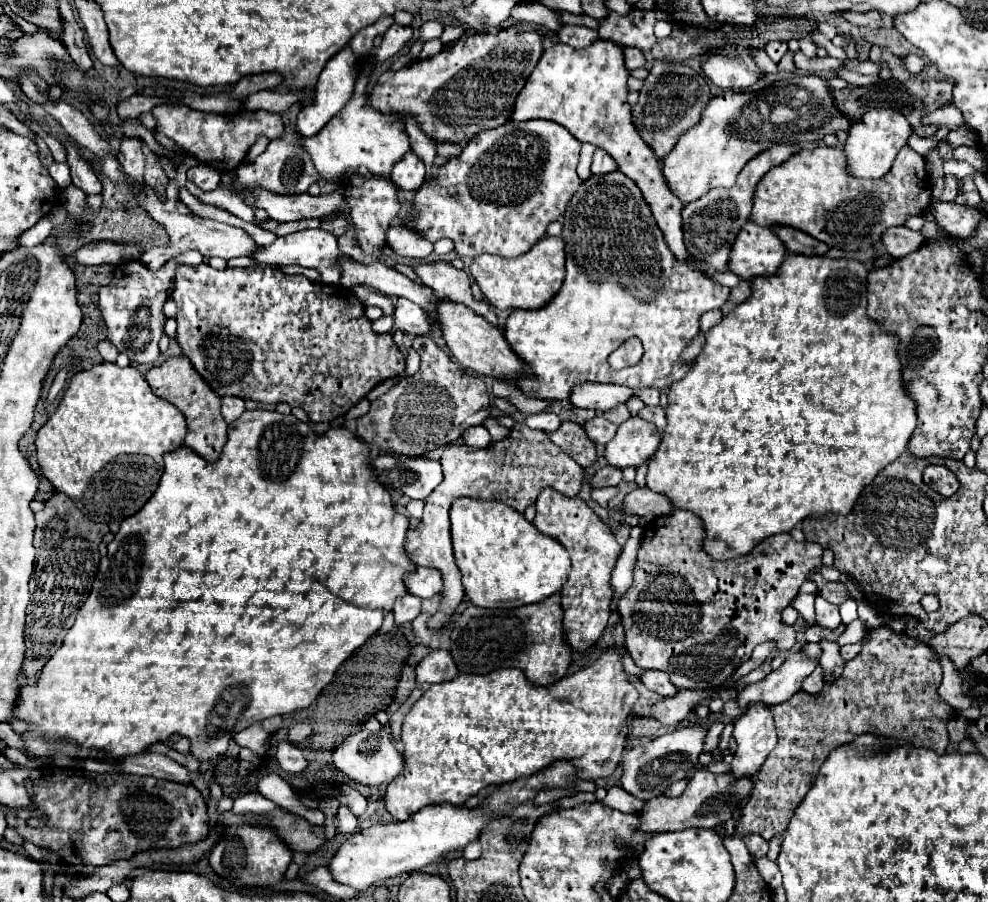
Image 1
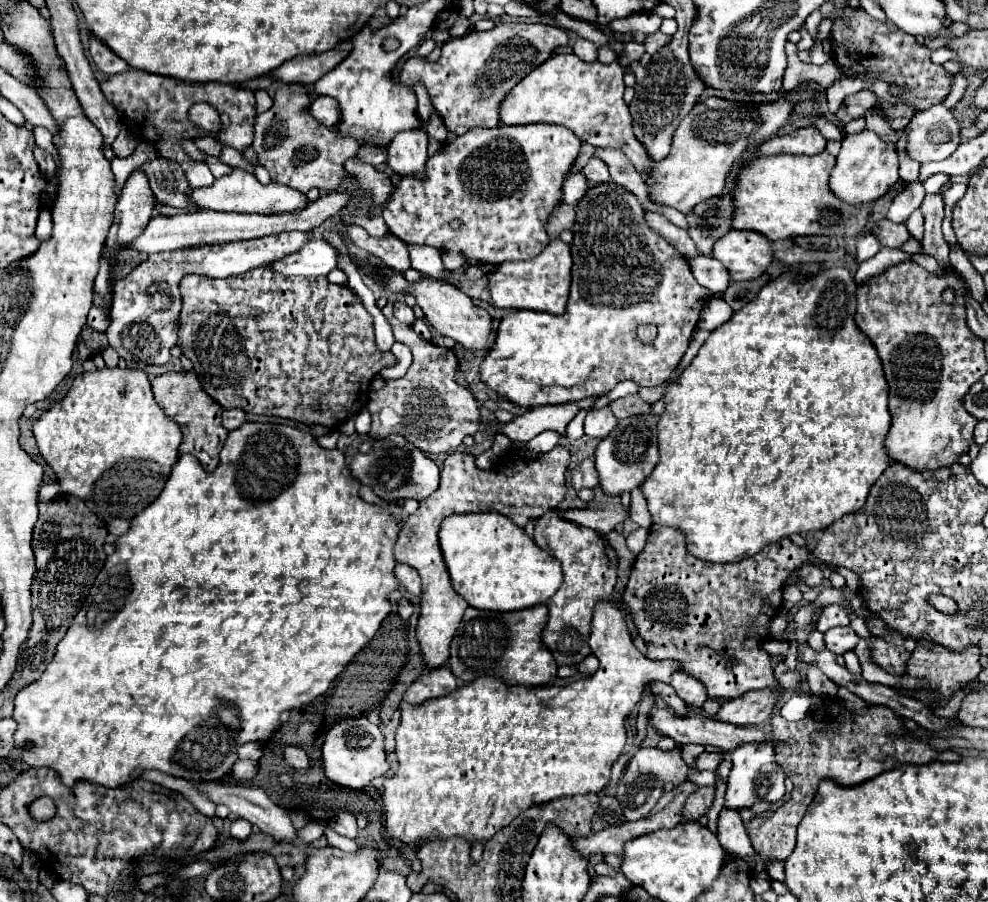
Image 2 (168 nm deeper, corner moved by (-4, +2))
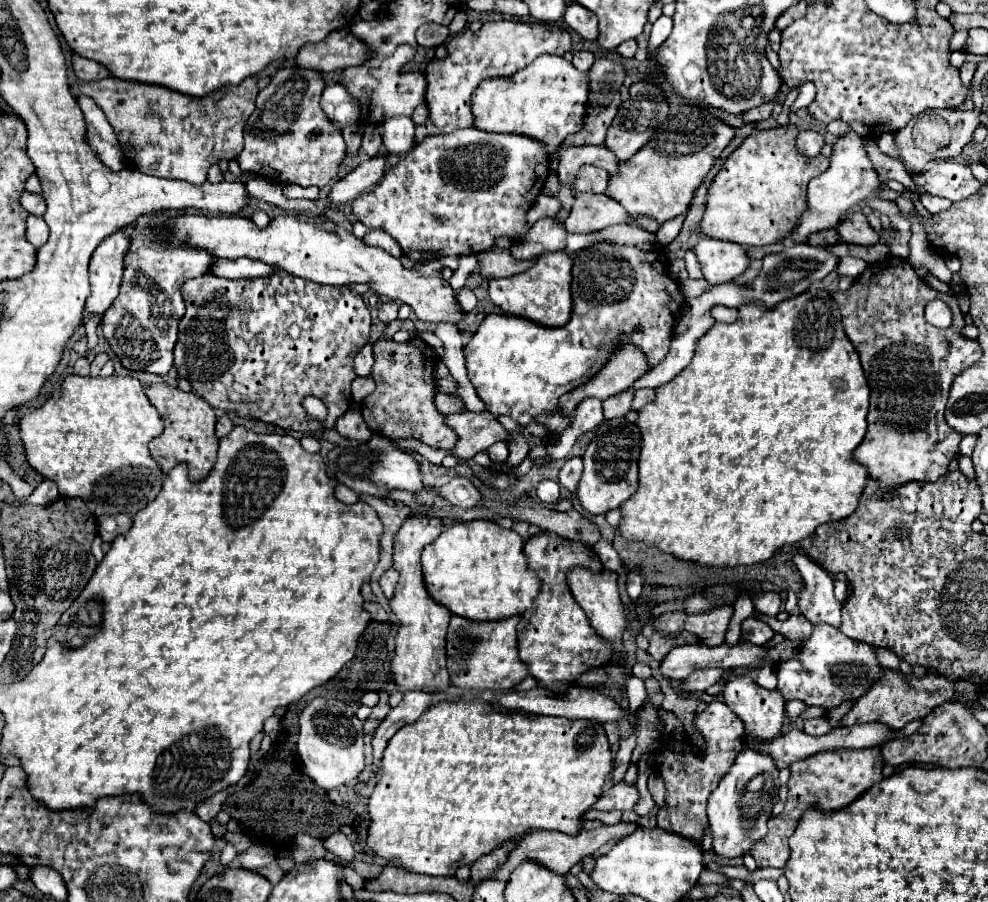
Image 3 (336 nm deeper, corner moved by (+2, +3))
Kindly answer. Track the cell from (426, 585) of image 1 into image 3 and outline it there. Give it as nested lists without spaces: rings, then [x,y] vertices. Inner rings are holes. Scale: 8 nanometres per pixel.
[[[388,569],[382,577],[380,577],[380,587],[384,591],[384,595],[390,599],[396,591],[396,583],[398,583],[398,573],[394,569]]]

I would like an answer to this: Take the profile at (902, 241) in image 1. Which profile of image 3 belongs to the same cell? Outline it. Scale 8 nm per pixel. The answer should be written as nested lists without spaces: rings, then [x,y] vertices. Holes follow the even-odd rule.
[[[850,211],[840,223],[838,233],[846,243],[856,243],[856,245],[866,245],[866,247],[876,245],[880,241],[880,233],[872,229],[870,221],[860,211]]]

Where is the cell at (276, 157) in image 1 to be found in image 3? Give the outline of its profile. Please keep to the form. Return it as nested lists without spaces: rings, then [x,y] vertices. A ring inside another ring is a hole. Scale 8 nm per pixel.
[[[286,67],[280,69],[268,87],[258,93],[256,109],[244,127],[244,151],[238,165],[244,173],[266,177],[272,183],[298,183],[302,187],[328,185],[344,159],[346,143],[342,131],[332,127],[330,119],[318,105],[324,91],[322,75],[312,69]]]

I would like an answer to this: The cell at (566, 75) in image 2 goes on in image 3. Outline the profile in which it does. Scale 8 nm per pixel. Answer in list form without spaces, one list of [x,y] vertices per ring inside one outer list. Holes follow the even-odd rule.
[[[542,55],[532,65],[516,71],[512,77],[484,81],[472,95],[472,113],[478,129],[522,133],[544,141],[552,153],[568,135],[582,129],[586,105],[588,73],[578,71],[570,61],[558,55]]]

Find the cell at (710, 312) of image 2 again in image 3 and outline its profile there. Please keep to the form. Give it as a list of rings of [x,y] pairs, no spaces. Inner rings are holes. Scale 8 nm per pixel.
[[[718,305],[710,311],[710,315],[714,317],[714,321],[722,321],[722,323],[732,323],[736,321],[738,317],[738,311],[732,309],[732,307],[724,307],[724,305]]]

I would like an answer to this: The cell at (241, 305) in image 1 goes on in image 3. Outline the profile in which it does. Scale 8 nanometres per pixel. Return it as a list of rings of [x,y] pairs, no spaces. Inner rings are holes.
[[[284,271],[274,273],[272,277],[266,279],[220,279],[212,273],[198,277],[198,279],[188,279],[182,285],[182,297],[186,303],[186,313],[180,319],[180,327],[178,327],[178,343],[174,347],[174,365],[178,369],[178,375],[188,379],[192,389],[210,403],[210,407],[220,409],[224,413],[234,413],[240,417],[248,417],[248,419],[260,419],[272,425],[278,425],[282,429],[292,429],[292,431],[328,431],[334,429],[334,423],[340,415],[344,415],[350,405],[352,405],[352,393],[350,393],[350,385],[356,379],[356,371],[352,371],[352,363],[356,353],[360,351],[360,347],[364,347],[364,343],[370,337],[370,311],[364,305],[362,297],[358,293],[352,293],[348,287],[332,287],[332,285],[322,285],[322,283],[312,283],[310,279],[302,279],[302,277],[292,277]],[[306,395],[316,395],[324,401],[324,405],[328,407],[328,417],[326,421],[314,421],[306,415],[304,407],[302,407],[302,397]]]

